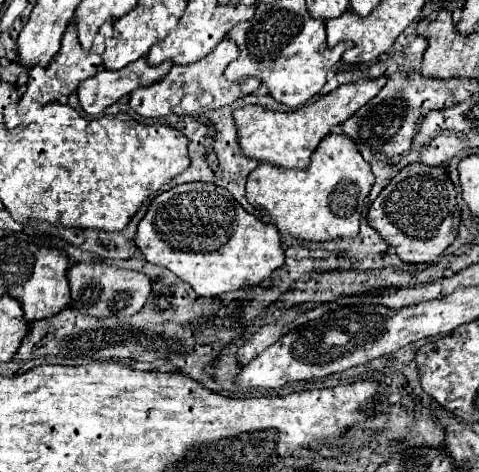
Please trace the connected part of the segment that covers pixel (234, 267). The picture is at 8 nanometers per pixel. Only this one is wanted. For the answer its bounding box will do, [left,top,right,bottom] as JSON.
[136,182,284,296]

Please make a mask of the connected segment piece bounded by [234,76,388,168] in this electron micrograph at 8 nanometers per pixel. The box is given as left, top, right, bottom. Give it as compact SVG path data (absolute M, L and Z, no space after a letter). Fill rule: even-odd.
M380 76L376 80L350 82L318 98L316 102L290 112L274 112L266 106L244 106L240 110L234 110L240 148L248 158L256 158L260 162L270 162L280 168L306 168L320 140L328 136L334 126L344 124L358 108L372 100L382 90L386 80L386 76Z

